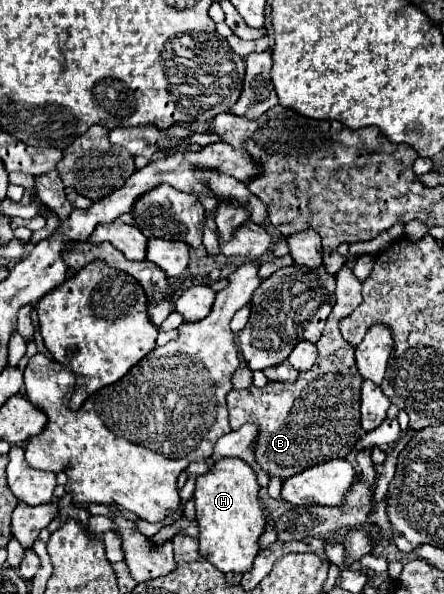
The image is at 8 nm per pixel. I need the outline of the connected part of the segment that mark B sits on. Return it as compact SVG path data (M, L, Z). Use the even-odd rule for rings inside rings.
M350 255L344 267L336 273L336 303L326 319L322 337L316 343L318 361L314 367L302 371L294 383L268 381L264 387L250 385L240 391L232 389L226 395L230 427L240 427L244 423L258 425L254 459L270 477L278 477L280 481L330 459L346 459L366 435L360 427L360 387L364 379L354 363L354 347L338 329L338 321L362 303L362 283L352 273L358 257L360 255Z

